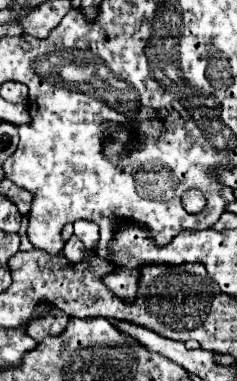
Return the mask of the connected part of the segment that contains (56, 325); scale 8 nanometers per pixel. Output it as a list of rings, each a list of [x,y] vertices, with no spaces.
[[[40,308],[38,318],[26,326],[26,332],[36,342],[42,342],[46,336],[60,336],[66,330],[68,320],[70,316],[58,308]]]

